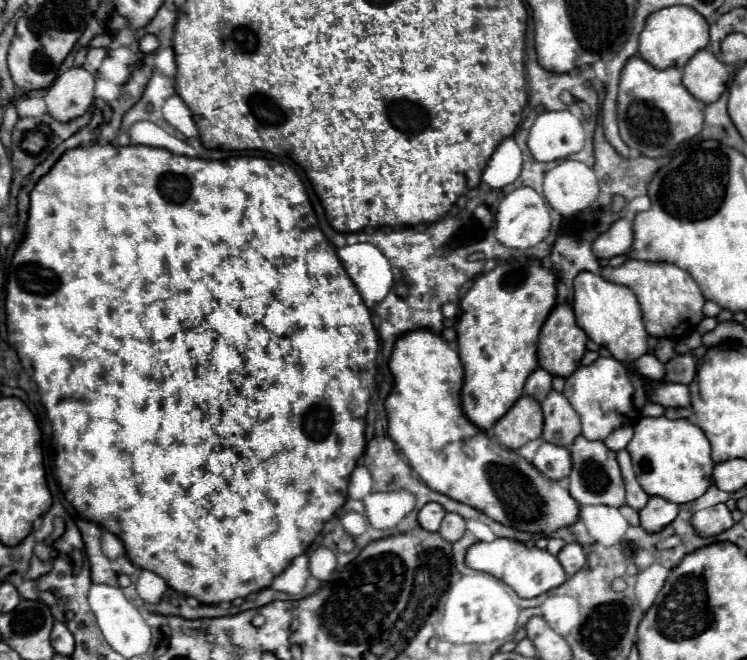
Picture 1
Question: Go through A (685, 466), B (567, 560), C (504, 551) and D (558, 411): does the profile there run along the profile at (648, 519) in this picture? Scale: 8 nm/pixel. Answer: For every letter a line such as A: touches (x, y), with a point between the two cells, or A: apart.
A: touches (665, 499)
B: apart
C: apart
D: apart

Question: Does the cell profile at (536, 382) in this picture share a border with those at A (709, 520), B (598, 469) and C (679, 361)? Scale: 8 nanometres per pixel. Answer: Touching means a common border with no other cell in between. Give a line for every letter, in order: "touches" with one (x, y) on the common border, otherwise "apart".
A: apart
B: apart
C: apart

